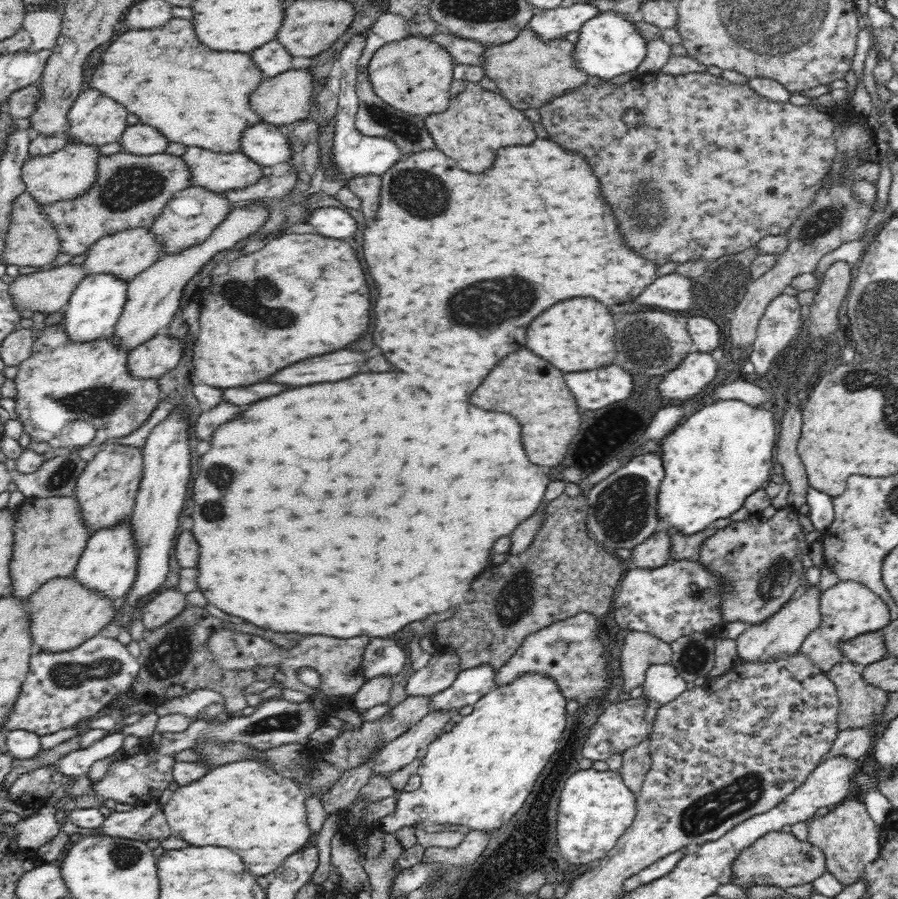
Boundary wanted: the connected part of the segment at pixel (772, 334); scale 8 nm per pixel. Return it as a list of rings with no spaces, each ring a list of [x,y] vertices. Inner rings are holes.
[[[785,293],[779,294],[770,304],[766,307],[766,312],[762,315],[760,322],[757,326],[756,340],[753,342],[749,350],[748,362],[754,367],[754,372],[757,374],[756,382],[762,386],[768,374],[768,368],[774,360],[774,356],[782,350],[791,340],[794,340],[805,328],[804,320],[801,318],[801,307],[798,299],[786,295]]]

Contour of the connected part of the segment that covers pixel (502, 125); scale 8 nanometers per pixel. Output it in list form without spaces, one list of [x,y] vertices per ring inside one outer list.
[[[468,81],[453,82],[451,86],[450,108],[441,113],[425,115],[423,119],[434,142],[438,144],[437,149],[454,158],[464,170],[476,174],[486,172],[492,168],[500,148],[526,146],[537,139],[533,121],[524,115],[524,111],[510,105],[500,92],[488,91],[480,83]]]

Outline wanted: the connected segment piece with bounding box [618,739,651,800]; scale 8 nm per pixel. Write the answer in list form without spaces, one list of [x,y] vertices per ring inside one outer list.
[[[649,739],[642,740],[623,753],[622,767],[618,772],[626,787],[634,793],[635,800],[639,797],[645,781],[645,774],[649,772],[650,766]]]

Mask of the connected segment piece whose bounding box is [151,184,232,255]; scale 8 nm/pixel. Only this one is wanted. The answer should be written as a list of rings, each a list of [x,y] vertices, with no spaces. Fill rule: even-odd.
[[[192,186],[181,190],[180,193],[176,193],[173,199],[168,201],[162,214],[156,218],[151,225],[153,232],[163,240],[163,244],[166,244],[165,254],[174,254],[176,250],[182,250],[184,248],[195,246],[195,244],[203,243],[207,238],[210,238],[212,231],[230,214],[232,206],[230,204],[227,194],[224,192],[214,192],[208,190],[203,186]]]

